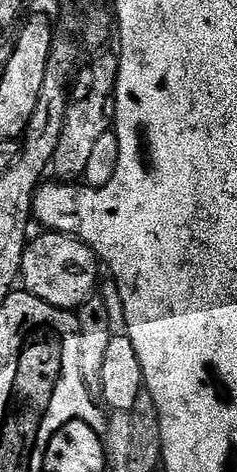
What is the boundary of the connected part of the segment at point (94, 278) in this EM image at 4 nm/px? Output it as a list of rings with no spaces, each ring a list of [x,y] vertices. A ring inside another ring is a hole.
[[[65,232],[41,233],[25,245],[22,254],[20,280],[25,291],[36,298],[48,302],[54,308],[77,310],[95,295],[98,288],[98,268],[100,261],[93,248],[81,238]]]

